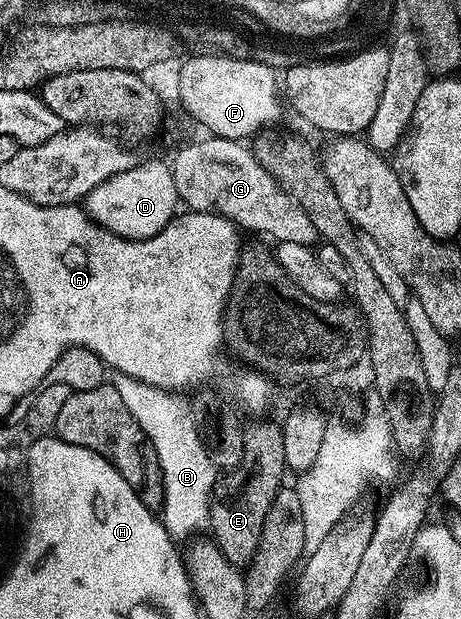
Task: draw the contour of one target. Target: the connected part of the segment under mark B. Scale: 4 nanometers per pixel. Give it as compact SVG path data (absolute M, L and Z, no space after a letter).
M115 374L113 385L121 400L125 400L125 408L129 408L133 420L137 420L145 432L149 444L153 444L153 452L157 452L157 464L161 468L163 481L162 524L176 543L186 543L194 530L208 529L217 485L217 467L211 460L211 451L203 442L203 435L199 433L192 403L186 402L180 393L158 390L124 374Z

